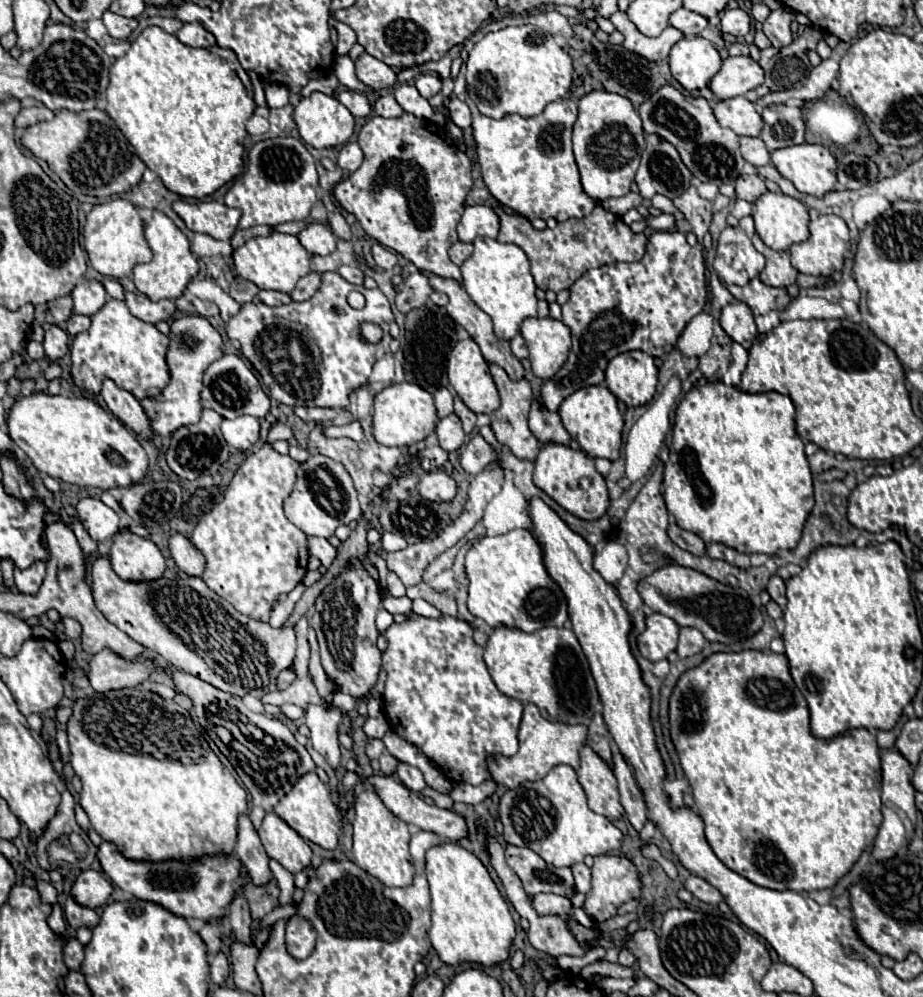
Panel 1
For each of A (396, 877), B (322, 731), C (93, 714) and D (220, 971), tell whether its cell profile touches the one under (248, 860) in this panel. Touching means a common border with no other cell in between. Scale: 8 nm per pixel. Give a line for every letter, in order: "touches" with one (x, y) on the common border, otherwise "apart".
A: apart
B: apart
C: touches (237, 829)
D: apart

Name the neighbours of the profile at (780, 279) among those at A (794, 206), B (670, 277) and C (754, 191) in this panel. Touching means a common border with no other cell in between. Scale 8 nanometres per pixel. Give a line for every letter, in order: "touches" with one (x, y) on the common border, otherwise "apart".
A: touches (768, 245)
B: apart
C: apart

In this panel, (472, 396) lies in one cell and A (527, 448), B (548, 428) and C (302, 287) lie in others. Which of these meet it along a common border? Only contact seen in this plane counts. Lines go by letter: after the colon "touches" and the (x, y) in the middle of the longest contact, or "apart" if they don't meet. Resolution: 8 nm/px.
A: touches (495, 387)
B: apart
C: apart

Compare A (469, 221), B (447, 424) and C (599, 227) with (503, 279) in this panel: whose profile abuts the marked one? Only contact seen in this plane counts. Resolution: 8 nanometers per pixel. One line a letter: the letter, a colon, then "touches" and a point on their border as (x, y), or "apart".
A: touches (484, 236)
B: apart
C: touches (525, 255)

